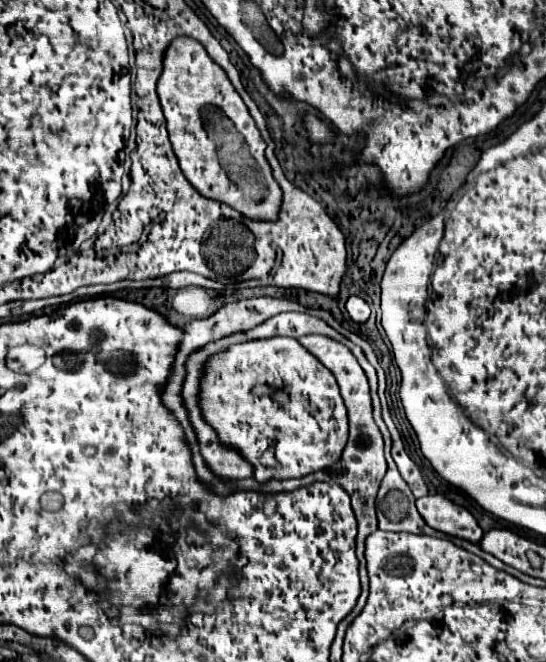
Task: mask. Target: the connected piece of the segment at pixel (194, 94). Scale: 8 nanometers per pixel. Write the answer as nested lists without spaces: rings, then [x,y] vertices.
[[[176,38],[164,56],[158,96],[168,122],[170,142],[188,182],[204,196],[220,200],[248,218],[274,220],[282,190],[264,158],[264,140],[226,72],[210,60],[200,42]]]

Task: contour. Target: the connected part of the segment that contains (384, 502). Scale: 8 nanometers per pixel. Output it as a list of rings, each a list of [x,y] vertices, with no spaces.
[[[390,446],[386,448],[386,460],[388,460],[388,472],[382,480],[378,498],[376,498],[376,510],[378,510],[378,528],[388,532],[412,532],[412,534],[428,534],[428,536],[444,536],[438,530],[432,530],[422,516],[418,514],[414,502],[416,498],[408,492],[408,484],[400,476],[392,456]]]

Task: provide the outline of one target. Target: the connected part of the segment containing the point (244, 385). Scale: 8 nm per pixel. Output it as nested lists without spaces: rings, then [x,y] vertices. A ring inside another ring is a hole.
[[[260,338],[228,346],[226,350],[212,354],[204,364],[198,396],[204,422],[212,424],[212,430],[220,436],[224,446],[236,448],[236,452],[240,452],[240,456],[252,464],[252,476],[260,484],[268,482],[268,478],[302,478],[306,474],[330,468],[340,460],[348,440],[346,406],[332,372],[294,338]],[[268,448],[274,448],[274,456],[278,460],[278,464],[270,470],[260,464],[260,458]]]

